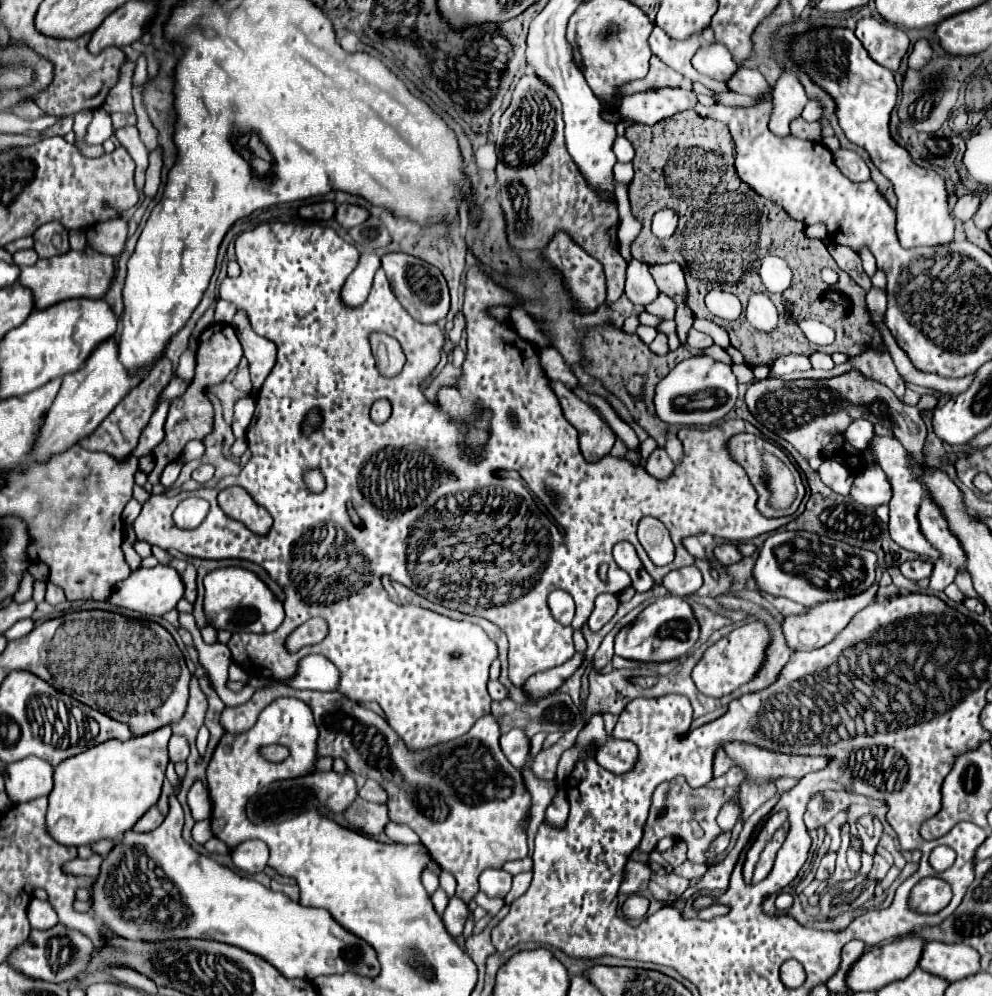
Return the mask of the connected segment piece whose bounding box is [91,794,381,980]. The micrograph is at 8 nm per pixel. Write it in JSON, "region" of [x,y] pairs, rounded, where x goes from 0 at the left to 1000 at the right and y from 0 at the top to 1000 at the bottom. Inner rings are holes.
{"region":[[[176,797],[170,799],[170,817],[164,827],[148,837],[128,835],[126,841],[108,857],[102,878],[94,890],[94,916],[102,922],[102,926],[112,932],[118,940],[128,944],[172,944],[172,942],[207,942],[219,944],[227,948],[241,950],[249,956],[255,956],[275,968],[287,982],[307,982],[316,984],[320,980],[334,980],[344,976],[356,976],[362,980],[376,982],[382,978],[384,970],[380,958],[374,948],[368,948],[362,940],[356,940],[352,934],[344,932],[336,920],[326,912],[309,912],[301,906],[291,904],[283,896],[275,896],[265,892],[261,886],[243,882],[227,869],[221,869],[209,859],[199,857],[189,845],[182,841],[184,831],[184,811]],[[128,904],[146,904],[148,920],[146,922],[130,922],[126,920]]]}

